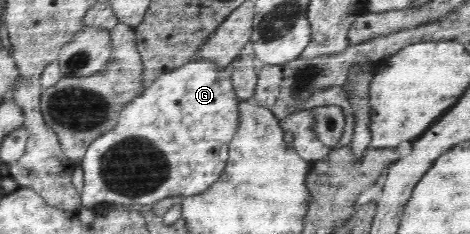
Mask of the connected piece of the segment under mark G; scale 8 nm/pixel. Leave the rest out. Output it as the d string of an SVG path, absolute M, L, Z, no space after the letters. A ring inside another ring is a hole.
M192 59L190 62L183 64L180 68L166 71L161 74L149 87L145 87L140 96L131 100L119 112L116 126L105 132L102 136L95 138L87 148L85 155L82 157L80 166L83 168L83 188L80 190L81 203L84 207L93 209L94 206L108 204L123 205L126 207L152 205L158 200L168 198L168 196L182 195L184 197L192 196L204 192L210 188L224 172L225 166L229 159L229 144L236 134L239 126L240 113L238 104L240 99L235 95L232 84L232 63L226 66L216 65L216 63L202 59Z

